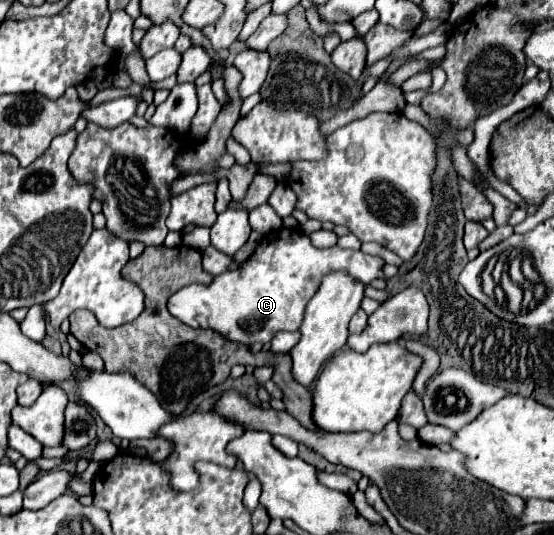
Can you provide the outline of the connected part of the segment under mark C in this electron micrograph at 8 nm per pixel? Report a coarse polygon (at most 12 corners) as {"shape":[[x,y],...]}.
{"shape":[[264,236],[238,270],[172,294],[168,310],[234,342],[298,330],[326,274],[370,284],[384,260]]}

